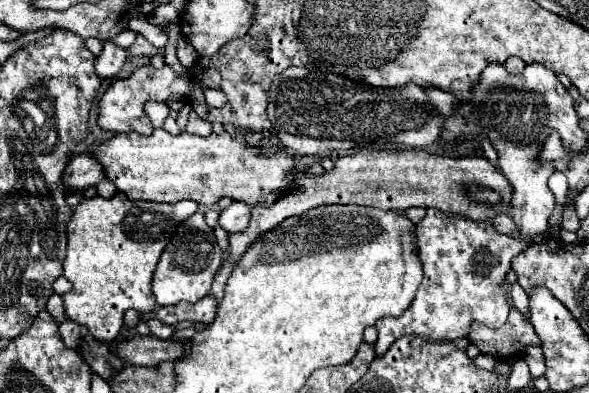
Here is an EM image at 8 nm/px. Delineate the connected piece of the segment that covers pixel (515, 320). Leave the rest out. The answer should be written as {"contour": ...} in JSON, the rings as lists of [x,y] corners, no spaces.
{"contour":[[[511,306],[509,318],[501,328],[491,330],[483,324],[473,322],[467,338],[479,348],[479,352],[499,356],[499,360],[517,360],[523,356],[527,346],[541,346],[533,324],[515,306]]]}

